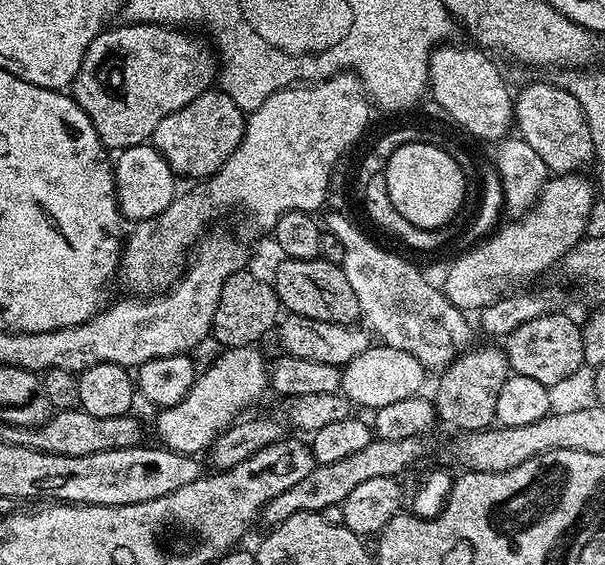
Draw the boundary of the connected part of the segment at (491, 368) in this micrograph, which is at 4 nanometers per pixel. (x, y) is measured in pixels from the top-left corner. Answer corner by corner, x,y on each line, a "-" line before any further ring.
496,343
473,344
464,350
456,360
451,361
439,374
434,404
441,422
453,425
456,431
474,433
477,429
487,429
495,422
498,411
498,394
502,383
510,376
508,355

